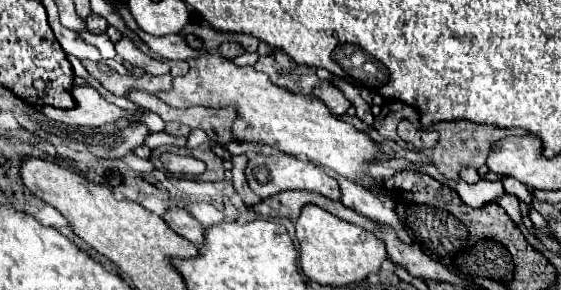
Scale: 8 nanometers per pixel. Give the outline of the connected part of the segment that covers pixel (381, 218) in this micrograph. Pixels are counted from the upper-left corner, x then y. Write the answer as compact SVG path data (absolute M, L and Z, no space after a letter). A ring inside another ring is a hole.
M338 176L338 182L342 186L342 204L352 208L354 212L358 212L360 216L366 216L370 220L374 220L376 224L380 226L390 226L392 230L396 230L396 236L412 246L412 238L408 236L406 228L402 228L402 222L396 214L396 204L390 200L380 200L376 194L372 194L370 190L366 190L366 186L362 184L356 184L356 182L350 182L346 178L340 178Z

